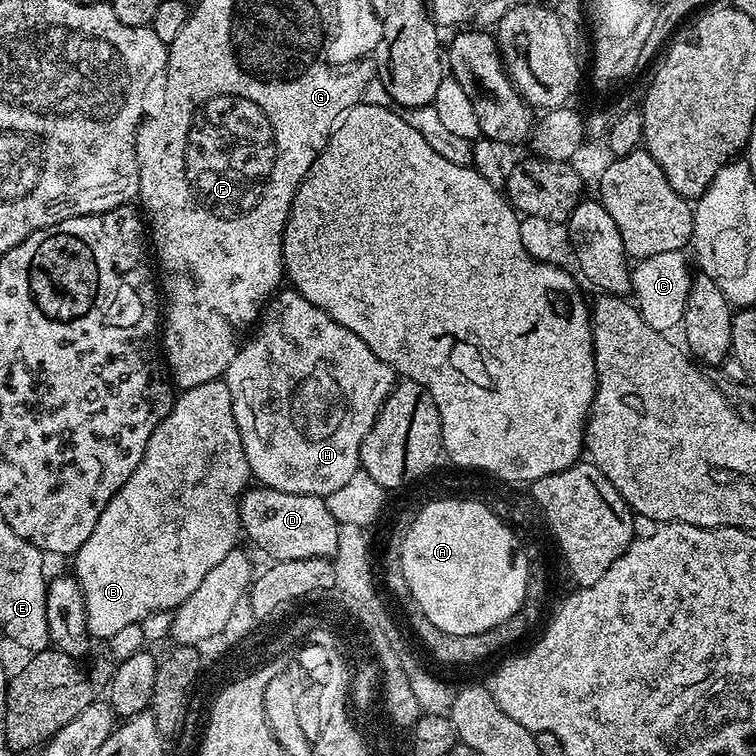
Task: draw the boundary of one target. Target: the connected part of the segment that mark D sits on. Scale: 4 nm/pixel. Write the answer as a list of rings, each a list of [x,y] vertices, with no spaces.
[[[249,487],[240,498],[240,526],[243,535],[248,535],[273,561],[332,558],[340,550],[342,525],[328,509],[323,496]]]

